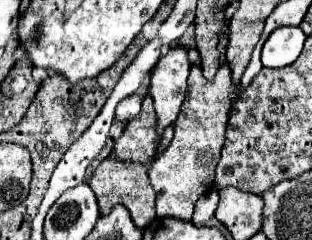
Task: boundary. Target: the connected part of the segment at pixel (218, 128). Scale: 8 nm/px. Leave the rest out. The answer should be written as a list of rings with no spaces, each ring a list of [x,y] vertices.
[[[221,64],[213,82],[207,82],[201,74],[201,66],[191,66],[189,88],[183,100],[181,112],[175,120],[175,134],[169,146],[157,156],[149,178],[157,194],[157,216],[159,218],[177,218],[191,220],[193,206],[201,194],[207,194],[213,188],[215,166],[221,158],[221,148],[225,142],[225,128],[229,118],[231,100],[235,98],[237,88],[231,86],[227,64]]]

